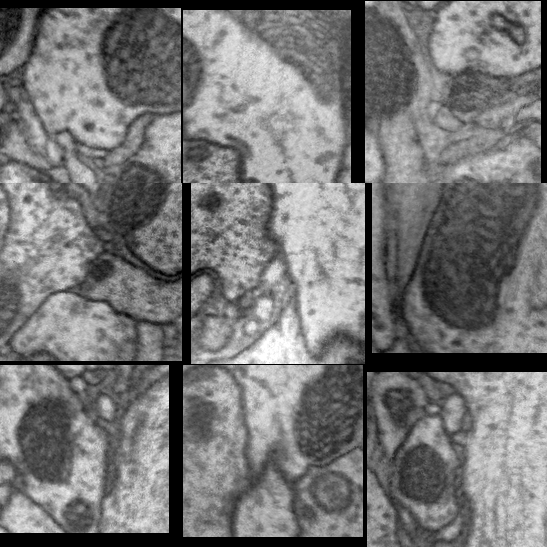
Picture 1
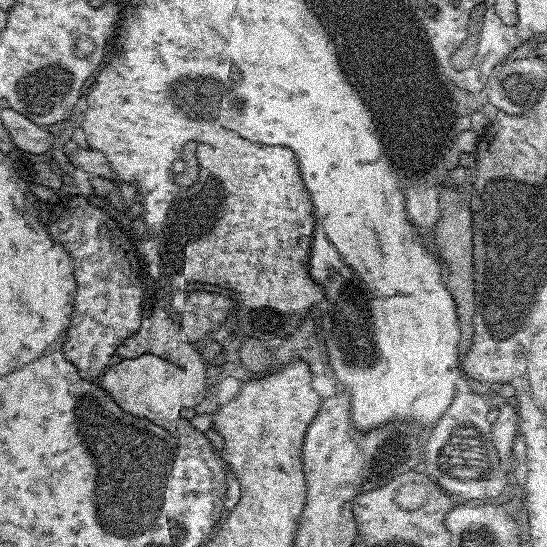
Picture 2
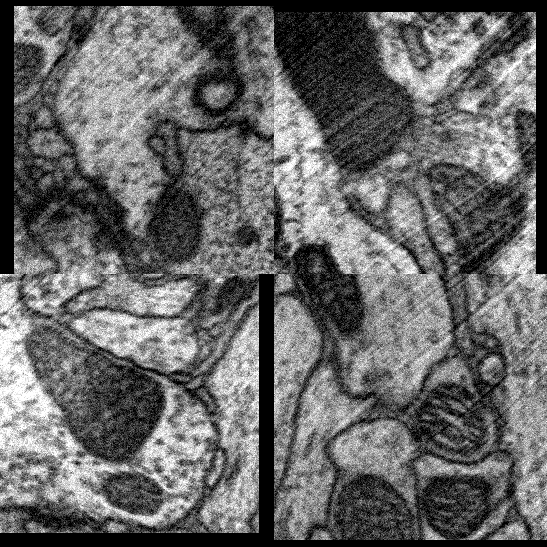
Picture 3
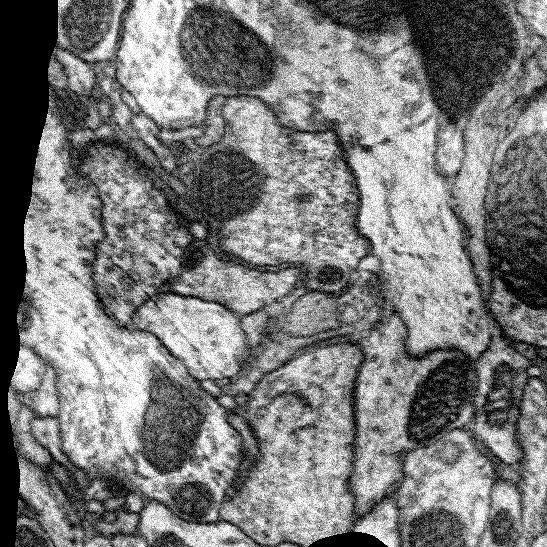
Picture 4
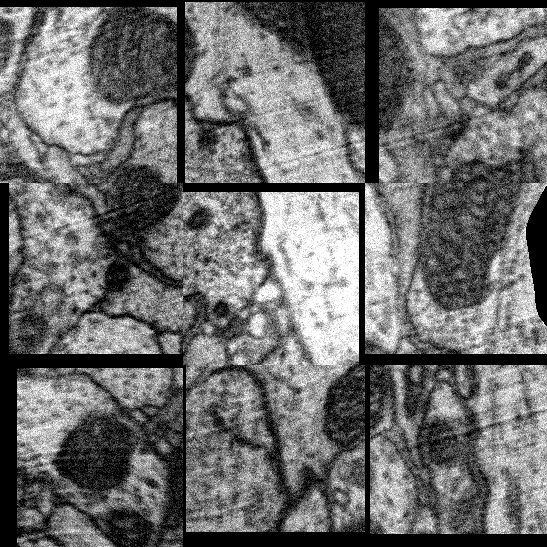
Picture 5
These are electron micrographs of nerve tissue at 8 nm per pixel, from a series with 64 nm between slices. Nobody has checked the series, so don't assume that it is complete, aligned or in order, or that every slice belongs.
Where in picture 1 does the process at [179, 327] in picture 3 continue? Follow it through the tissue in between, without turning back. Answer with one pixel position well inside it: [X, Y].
[92, 340]

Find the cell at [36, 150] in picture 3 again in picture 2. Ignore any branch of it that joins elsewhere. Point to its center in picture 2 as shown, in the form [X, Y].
[92, 161]

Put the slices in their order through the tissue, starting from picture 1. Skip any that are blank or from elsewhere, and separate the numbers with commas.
1, 5, 4, 2, 3

